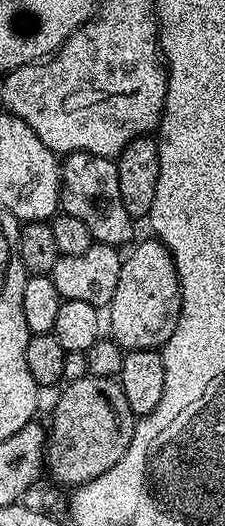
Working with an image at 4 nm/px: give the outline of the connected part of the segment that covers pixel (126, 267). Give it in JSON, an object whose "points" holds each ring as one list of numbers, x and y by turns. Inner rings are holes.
{"points":[[147,238,123,256,118,289,106,308,110,338,125,352,163,348,180,316,180,278,172,254,159,239]]}

